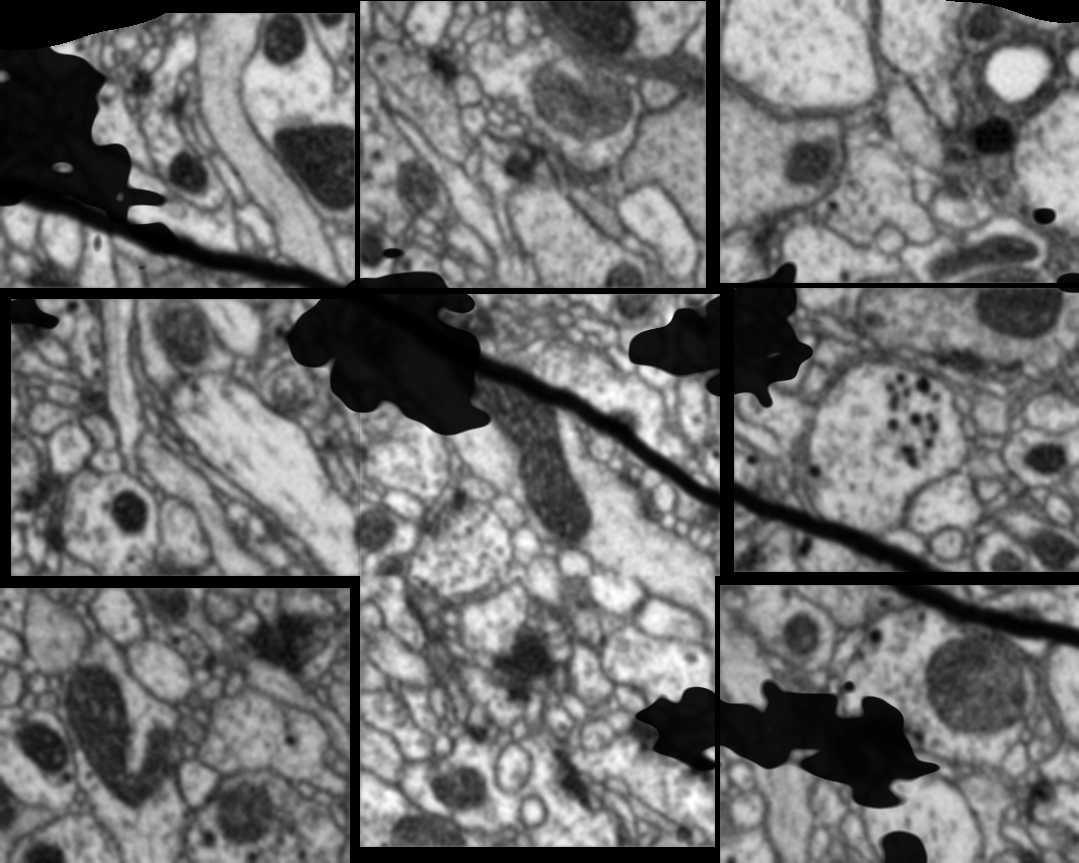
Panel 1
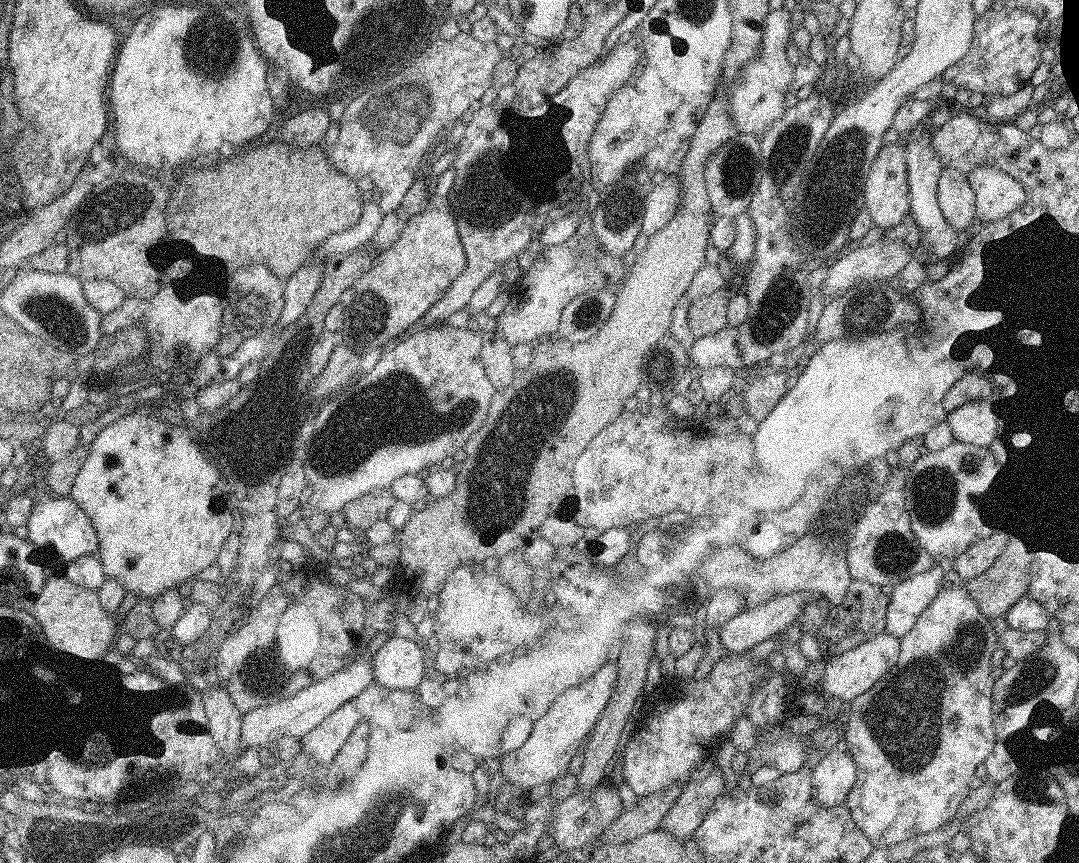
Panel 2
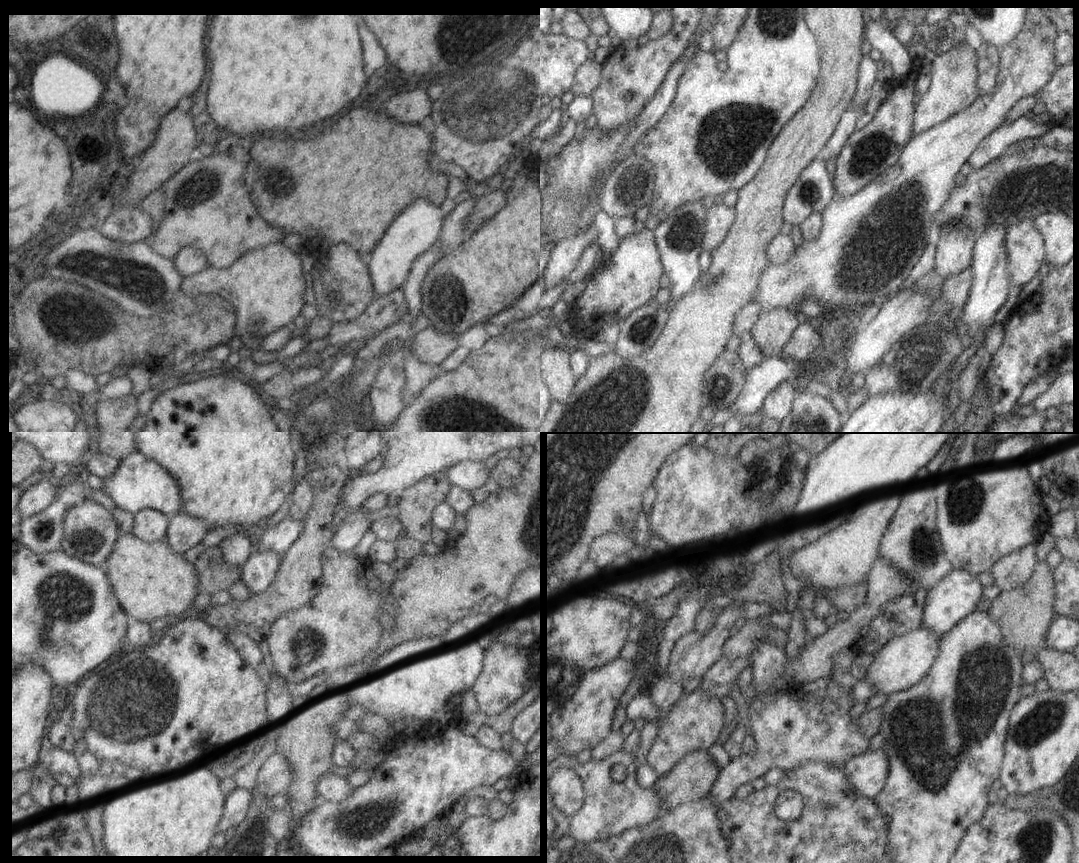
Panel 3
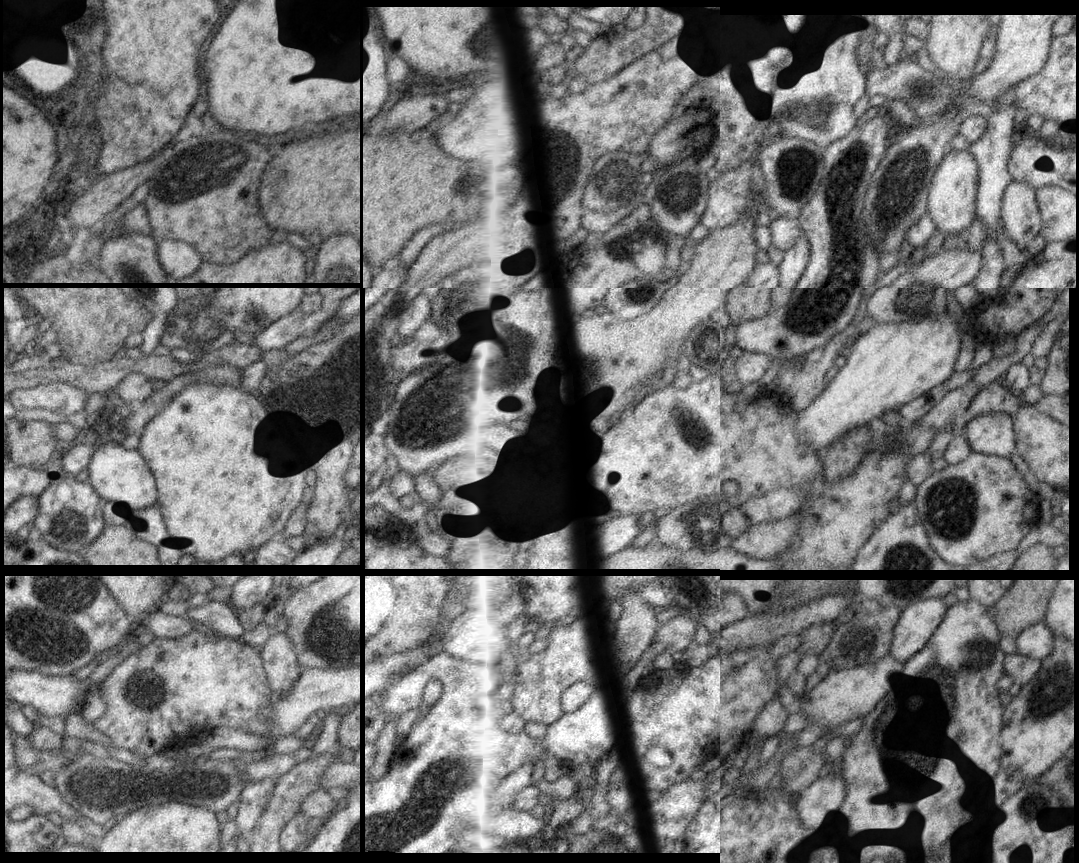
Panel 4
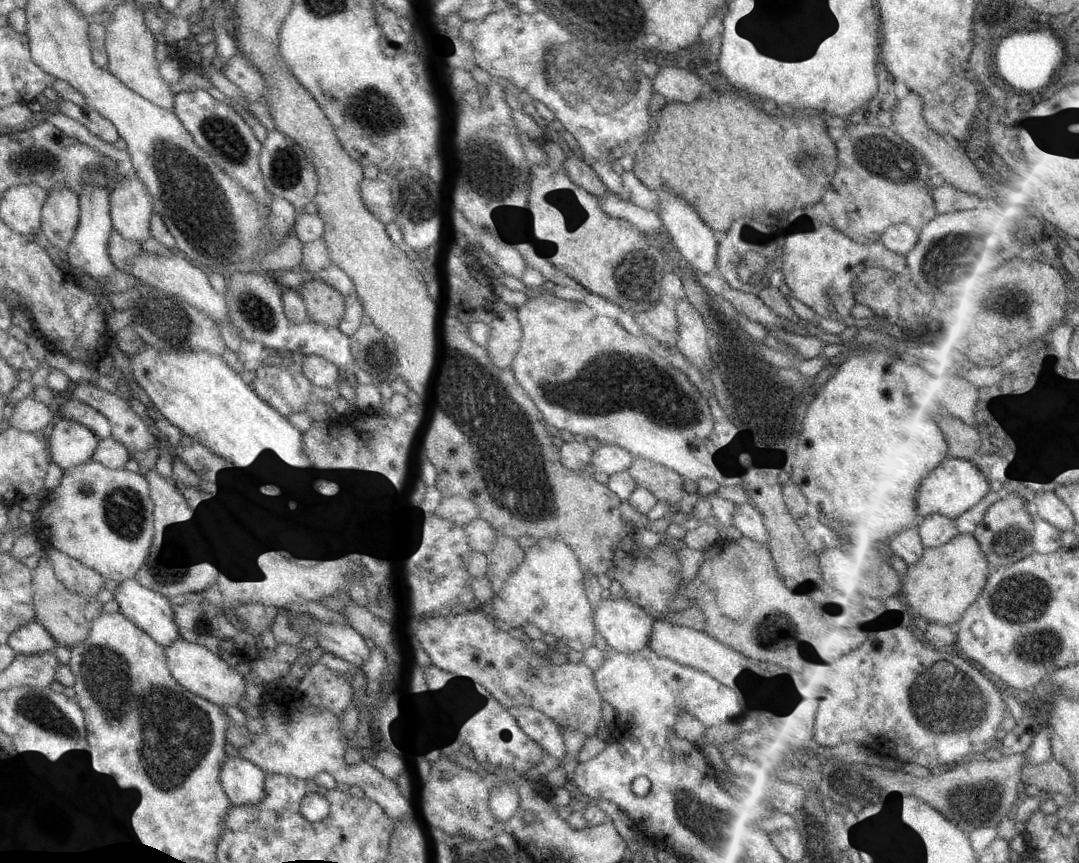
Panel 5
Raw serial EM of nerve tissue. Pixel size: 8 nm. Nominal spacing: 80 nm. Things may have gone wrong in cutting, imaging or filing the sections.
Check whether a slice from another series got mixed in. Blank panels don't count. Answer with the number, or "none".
none

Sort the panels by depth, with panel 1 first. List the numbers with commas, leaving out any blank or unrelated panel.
1, 3, 5, 2, 4

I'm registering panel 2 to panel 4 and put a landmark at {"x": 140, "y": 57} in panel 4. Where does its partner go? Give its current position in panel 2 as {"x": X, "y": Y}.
{"x": 46, "y": 103}

